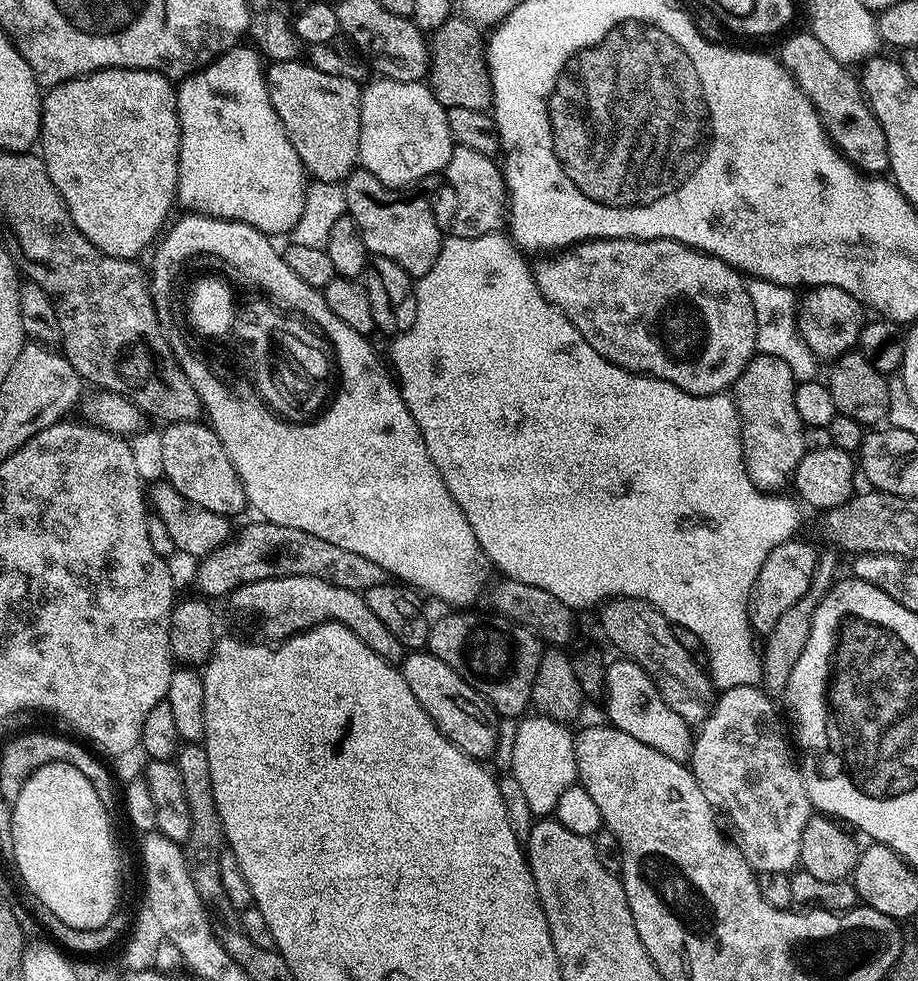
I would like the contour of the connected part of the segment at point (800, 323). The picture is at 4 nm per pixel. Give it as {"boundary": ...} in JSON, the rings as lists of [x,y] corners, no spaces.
{"boundary":[[[822,284],[809,287],[805,292],[808,293],[801,295],[798,300],[796,330],[817,361],[835,362],[859,345],[866,323],[865,305],[856,300],[854,294],[846,294],[846,290],[838,286]]]}

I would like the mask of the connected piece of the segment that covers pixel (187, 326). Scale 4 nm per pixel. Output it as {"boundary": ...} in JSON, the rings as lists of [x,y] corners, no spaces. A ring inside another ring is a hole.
{"boundary":[[[184,214],[181,217],[176,225],[173,223],[163,233],[159,241],[160,249],[156,252],[152,272],[150,268],[150,287],[153,297],[158,301],[160,322],[166,329],[176,360],[200,395],[207,423],[218,434],[226,454],[230,454],[230,462],[234,462],[234,470],[238,470],[238,478],[242,482],[249,505],[253,509],[256,507],[265,521],[285,524],[305,531],[306,534],[317,535],[342,550],[350,550],[382,566],[389,577],[419,590],[425,597],[433,596],[444,604],[452,604],[448,606],[456,610],[467,609],[467,604],[474,603],[488,584],[488,555],[480,545],[470,522],[466,520],[466,514],[462,514],[458,502],[448,492],[446,482],[442,482],[442,474],[438,474],[438,466],[434,466],[426,450],[426,442],[422,438],[418,422],[414,422],[406,402],[400,397],[400,389],[393,373],[386,364],[384,369],[383,362],[368,345],[369,337],[350,330],[346,322],[341,322],[334,315],[334,310],[326,306],[323,291],[310,286],[310,282],[302,282],[302,278],[298,278],[298,274],[294,274],[294,270],[286,266],[281,249],[276,249],[272,245],[275,243],[265,233],[237,220],[217,220],[215,216],[199,214]],[[220,328],[228,328],[228,337],[225,340]]]}

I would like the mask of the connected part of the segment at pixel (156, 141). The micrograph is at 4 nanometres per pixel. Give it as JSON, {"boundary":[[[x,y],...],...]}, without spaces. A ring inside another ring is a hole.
{"boundary":[[[104,68],[101,72],[92,72],[88,76],[77,76],[74,80],[56,84],[43,93],[40,105],[39,155],[50,174],[50,182],[54,182],[58,194],[68,208],[70,218],[74,218],[74,226],[78,226],[80,233],[90,242],[94,242],[94,246],[98,246],[98,250],[102,250],[102,254],[113,256],[119,260],[131,260],[139,257],[139,252],[152,239],[155,241],[161,235],[165,225],[169,223],[168,211],[174,208],[178,162],[180,161],[180,115],[176,109],[176,93],[177,89],[174,87],[173,81],[169,80],[167,76],[163,76],[161,72],[147,72],[141,68]]]}

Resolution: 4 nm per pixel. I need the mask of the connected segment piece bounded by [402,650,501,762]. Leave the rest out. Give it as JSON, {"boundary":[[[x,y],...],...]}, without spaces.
{"boundary":[[[427,650],[409,651],[402,661],[402,671],[406,686],[410,686],[414,698],[418,698],[422,710],[430,714],[442,735],[471,760],[488,762],[500,744],[501,723],[496,709],[489,704],[488,699],[450,666],[446,666],[442,658]]]}

